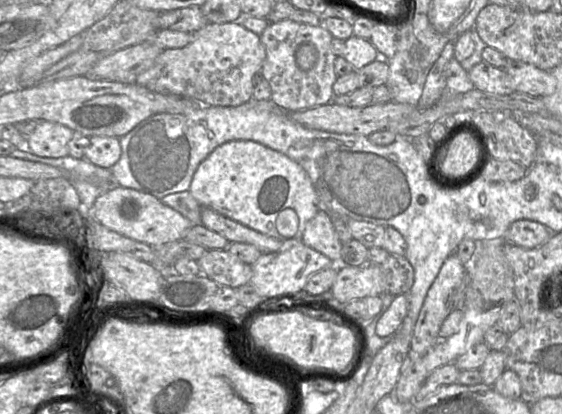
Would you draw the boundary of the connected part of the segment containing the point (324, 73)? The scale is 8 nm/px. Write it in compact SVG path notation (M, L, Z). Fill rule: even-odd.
M290 19L269 23L260 35L266 51L261 72L271 86L273 105L287 112L296 112L333 100L333 85L338 76L334 69L336 56L331 49L332 38L322 25L313 26Z

